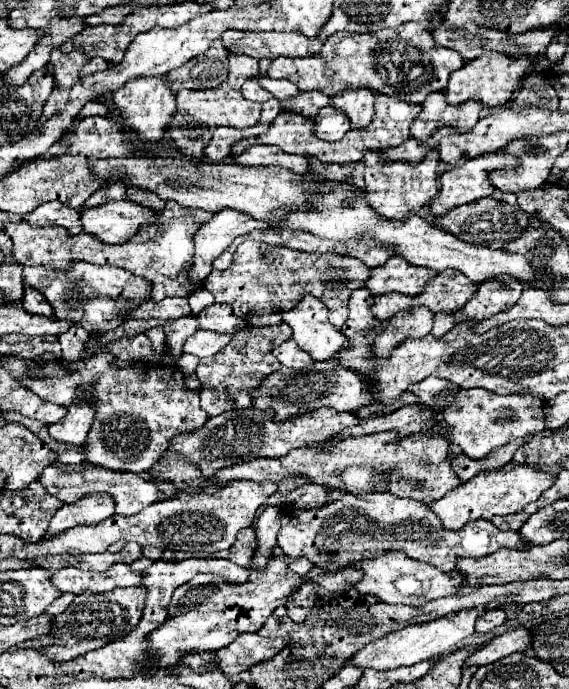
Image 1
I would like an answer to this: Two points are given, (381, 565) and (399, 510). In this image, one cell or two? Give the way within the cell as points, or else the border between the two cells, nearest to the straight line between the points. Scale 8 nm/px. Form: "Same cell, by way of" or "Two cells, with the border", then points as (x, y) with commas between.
Two cells, with the border (349, 566), (349, 563), (357, 562), (364, 558), (376, 557), (388, 550), (400, 551), (408, 556), (408, 558), (424, 563)

